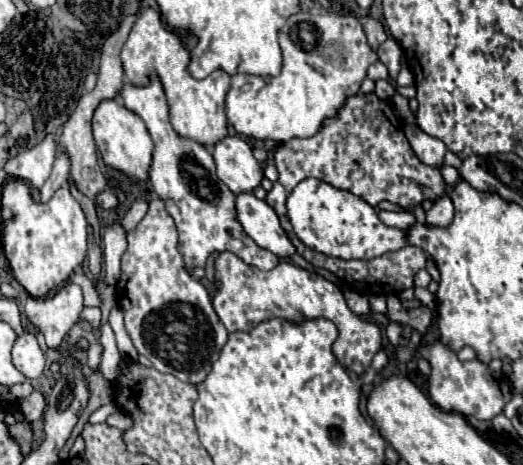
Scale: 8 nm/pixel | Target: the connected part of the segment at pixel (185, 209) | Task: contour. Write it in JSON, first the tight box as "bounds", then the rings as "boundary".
{"bounds":[120,72,280,270],"boundary":[[[156,72],[150,74],[150,82],[146,86],[136,86],[132,82],[126,82],[120,98],[124,106],[132,112],[136,112],[154,142],[154,154],[150,164],[150,182],[154,192],[164,200],[168,214],[174,218],[180,244],[178,250],[184,256],[186,268],[202,268],[206,258],[212,252],[232,252],[238,258],[242,258],[246,264],[258,266],[260,270],[272,270],[280,258],[276,254],[256,246],[252,238],[242,230],[242,226],[236,222],[236,210],[234,210],[234,194],[220,182],[216,176],[216,166],[212,160],[212,154],[206,150],[204,144],[178,136],[168,120],[168,104],[166,96],[160,84],[160,78]]]}

